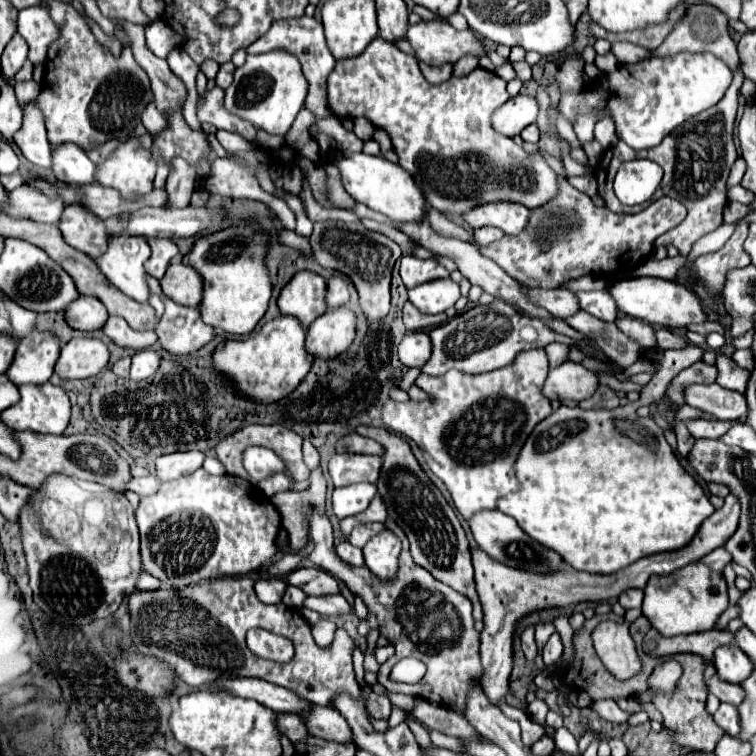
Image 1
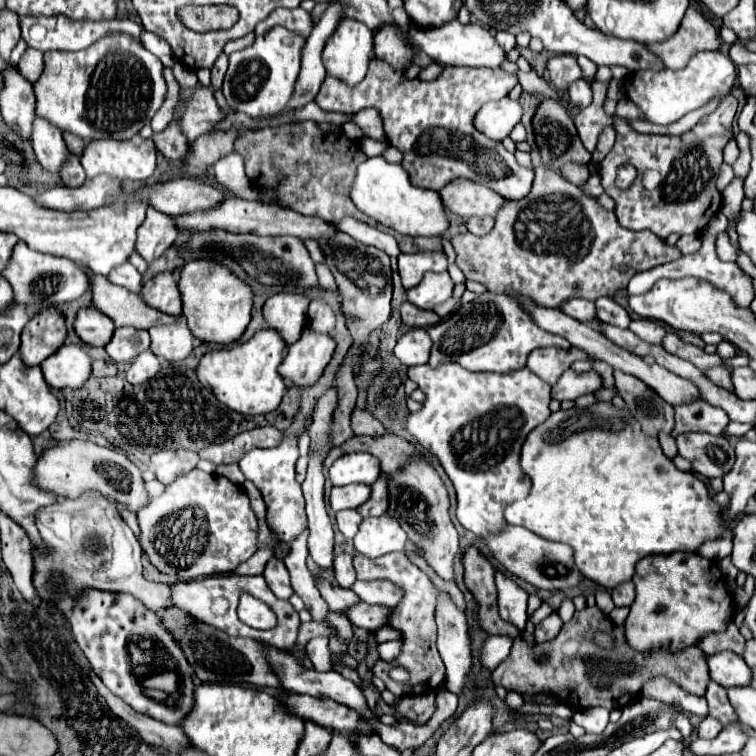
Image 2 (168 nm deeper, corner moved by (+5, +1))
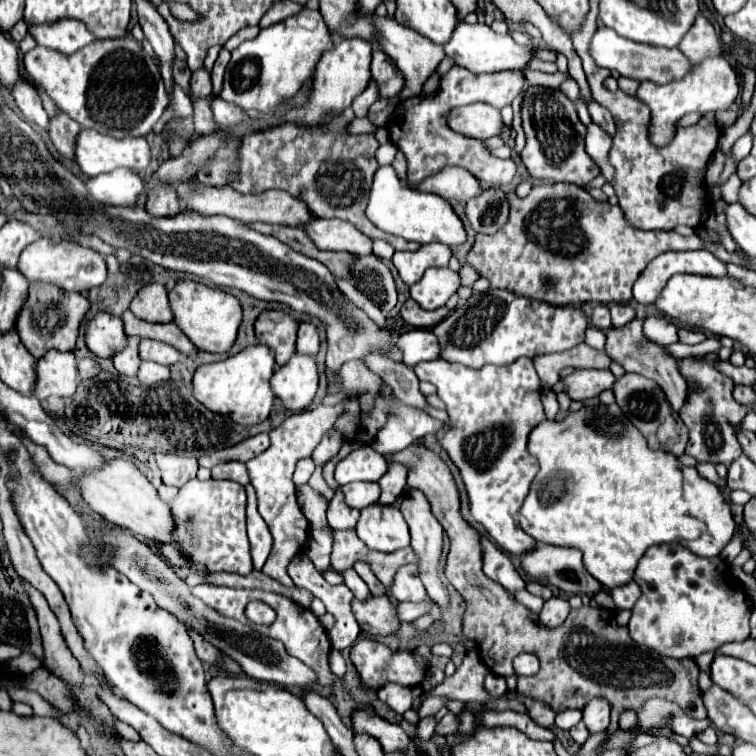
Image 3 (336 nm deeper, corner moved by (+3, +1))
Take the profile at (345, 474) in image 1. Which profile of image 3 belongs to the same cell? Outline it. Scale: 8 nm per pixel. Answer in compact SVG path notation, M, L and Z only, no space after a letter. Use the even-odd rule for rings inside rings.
M362 446L352 450L344 460L336 466L336 482L340 486L350 484L354 480L378 482L388 470L386 458L376 452L372 446Z

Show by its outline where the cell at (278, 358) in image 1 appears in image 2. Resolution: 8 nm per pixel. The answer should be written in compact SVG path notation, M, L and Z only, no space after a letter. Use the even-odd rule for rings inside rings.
M274 328L258 330L248 342L234 344L228 348L208 350L202 356L196 372L200 382L206 388L210 388L224 406L246 416L268 414L278 408L282 396L288 390L284 378L278 372L278 366L284 362L284 356L286 356L284 352L286 346L288 344Z

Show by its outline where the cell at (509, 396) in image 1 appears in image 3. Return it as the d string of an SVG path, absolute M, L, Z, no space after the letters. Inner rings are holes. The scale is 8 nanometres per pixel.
M438 358L416 364L414 372L420 380L434 384L440 400L446 404L450 420L436 438L462 472L474 520L484 526L504 552L516 556L522 556L522 552L528 554L538 542L518 526L518 512L538 472L538 462L528 452L526 442L532 428L546 418L534 362L520 358L508 366L486 364L474 370Z

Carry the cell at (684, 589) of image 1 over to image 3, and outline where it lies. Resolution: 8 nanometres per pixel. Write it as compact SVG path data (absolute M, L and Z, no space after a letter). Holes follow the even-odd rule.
M658 544L646 550L642 556L634 580L642 588L642 596L632 608L632 618L628 624L630 636L638 644L654 648L658 654L670 658L696 658L702 652L716 652L722 644L742 642L750 636L750 606L746 602L746 592L736 588L736 594L730 586L726 562L722 558L702 558L684 548L682 544Z

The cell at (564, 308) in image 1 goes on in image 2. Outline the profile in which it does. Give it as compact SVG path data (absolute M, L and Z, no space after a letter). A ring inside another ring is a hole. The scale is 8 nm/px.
M570 298L570 300L564 300L560 304L560 310L580 322L590 322L596 318L596 308L592 302L584 300L584 298Z

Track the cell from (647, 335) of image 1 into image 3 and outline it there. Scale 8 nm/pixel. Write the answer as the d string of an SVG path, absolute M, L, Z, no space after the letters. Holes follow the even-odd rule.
M664 316L646 318L644 334L648 336L648 340L654 340L656 344L662 344L662 346L670 346L670 344L678 342L678 326L672 324Z

